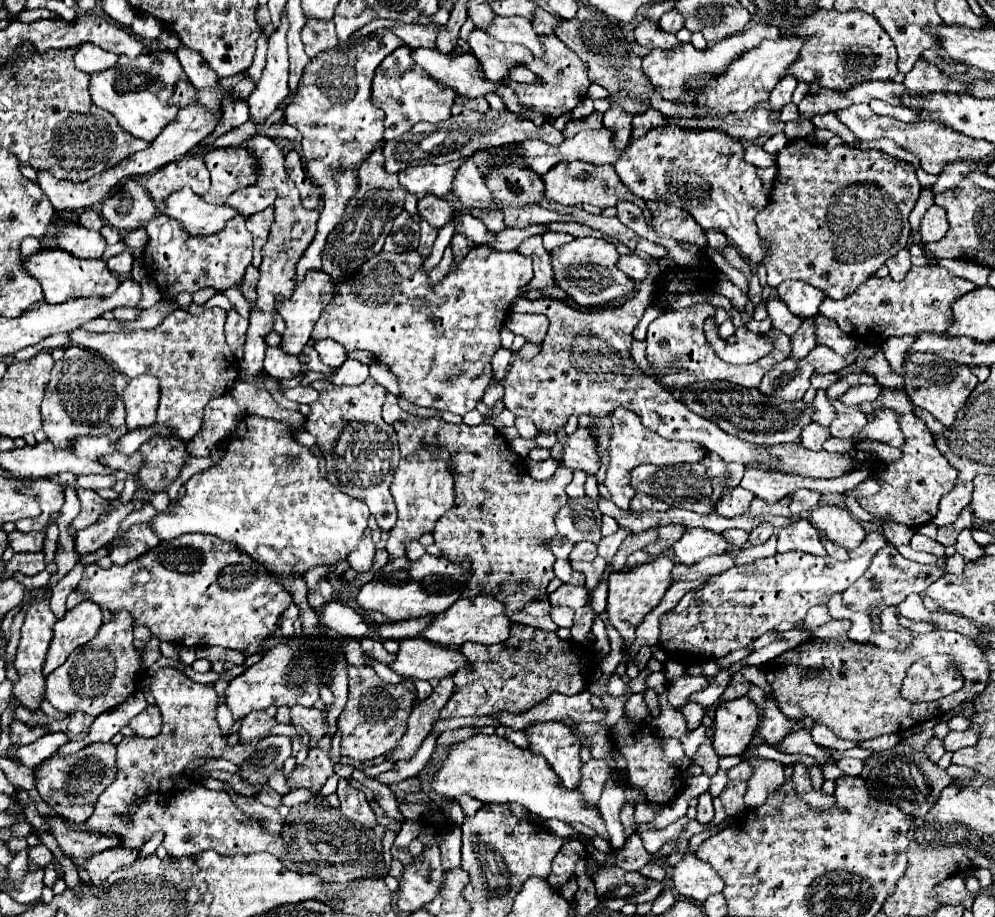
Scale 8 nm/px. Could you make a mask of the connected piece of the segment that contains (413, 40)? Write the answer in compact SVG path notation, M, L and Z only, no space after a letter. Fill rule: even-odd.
M373 20L367 26L363 26L361 30L357 30L353 38L371 34L371 32L375 32L381 26L389 28L393 34L397 34L411 48L421 48L421 46L423 48L437 48L435 42L437 42L439 26L433 24L433 22L429 22L429 24L403 24L399 20Z

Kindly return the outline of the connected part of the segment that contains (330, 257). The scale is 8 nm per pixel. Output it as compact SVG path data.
M379 144L379 148L373 150L369 158L363 162L363 166L359 168L359 190L355 198L351 198L351 202L347 204L341 224L337 224L327 238L323 250L323 270L333 278L333 282L341 282L343 278L349 278L353 272L357 272L357 268L367 258L381 252L383 242L391 232L395 216L403 212L405 196L407 190L399 184L397 174L385 172L383 144Z

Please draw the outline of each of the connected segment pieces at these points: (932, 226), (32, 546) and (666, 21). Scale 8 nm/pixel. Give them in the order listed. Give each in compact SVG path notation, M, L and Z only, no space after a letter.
M933 204L925 216L921 218L921 240L923 244L927 242L937 242L941 240L949 230L949 222L947 222L947 214L941 206Z
M45 530L41 532L11 532L9 534L9 546L15 550L15 552L39 552L43 550L43 540L45 540Z
M671 10L671 12L667 12L667 14L663 14L663 16L661 16L659 26L661 26L663 30L667 30L667 32L675 34L677 30L681 30L681 28L683 28L683 14L681 14L681 12L677 12L677 10Z

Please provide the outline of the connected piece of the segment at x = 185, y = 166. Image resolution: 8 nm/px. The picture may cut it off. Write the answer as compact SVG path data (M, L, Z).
M185 156L175 162L169 162L167 166L149 174L145 182L145 188L157 204L159 212L167 208L167 198L183 186L191 186L191 190L199 196L209 190L209 172L203 164L203 158Z

